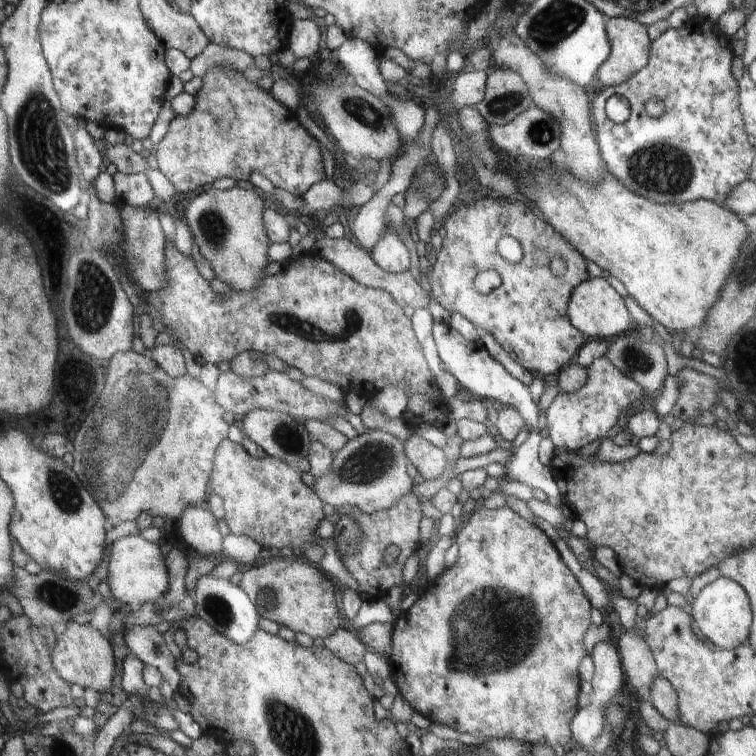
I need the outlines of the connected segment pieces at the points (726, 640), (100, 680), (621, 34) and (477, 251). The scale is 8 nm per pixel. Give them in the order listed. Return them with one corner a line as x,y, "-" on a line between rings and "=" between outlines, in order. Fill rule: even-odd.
718,577
695,596
692,605
694,622
715,647
729,651
748,642
753,624
752,603
746,590
736,580
=
72,621
58,628
59,643
54,651
54,662
58,666
58,672
70,682
80,685
84,689
94,688
98,692
107,693
114,685
117,677
117,657
115,648
112,648
110,640
90,623
85,625
=
607,18
607,34
612,43
612,55
598,69
597,89
617,87
649,64
650,40
646,28
637,20
=
493,194
470,204
470,206
457,204
442,223
447,230
446,238
443,239
436,262
432,264
432,270
424,278
432,299
450,313
463,314
464,318
473,322
479,331
490,332
496,342
508,352
510,358
524,366
528,373
552,381
560,368
571,364
570,360
579,353
578,350
581,350
582,344
588,338
581,330
572,326
567,313
567,304
572,290
590,277
589,264
585,255
577,247
574,248
572,244
566,242
566,239
562,238
562,235
558,234
549,222
546,222
524,202
506,200
-
505,235
512,236
520,242
524,254
520,262
511,263
498,253
498,240
-
555,255
560,256
564,261
566,269
562,275
552,273
551,262
-
490,268
496,270
502,284
496,290
492,290
490,294
478,294
472,288
472,280
478,272
490,270

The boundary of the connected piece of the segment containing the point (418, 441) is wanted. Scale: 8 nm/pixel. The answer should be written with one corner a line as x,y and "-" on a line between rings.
414,432
414,435
403,443
403,449
407,460
426,481
437,479
449,465
443,450
422,438
418,432

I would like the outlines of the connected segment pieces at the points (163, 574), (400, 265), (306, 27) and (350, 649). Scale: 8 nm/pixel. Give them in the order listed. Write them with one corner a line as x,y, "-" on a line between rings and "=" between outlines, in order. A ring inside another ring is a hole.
138,535
122,537
112,544
111,558
109,560
108,580
111,592
115,598
122,602
137,600
140,604
154,604
165,598
169,593
168,567
160,554
160,548
151,542
146,542
=
390,228
370,251
377,266
390,274
402,274
410,269
410,252
404,242
=
293,19
288,37
288,48
297,59
304,56
312,58
316,55
320,38
322,38
322,30
314,24
314,21
=
348,628
336,630
334,634
322,640
321,644
339,659
351,665
362,662
366,652
369,651
355,632
348,630

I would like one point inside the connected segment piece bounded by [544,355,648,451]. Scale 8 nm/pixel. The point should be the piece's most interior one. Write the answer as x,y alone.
573,420

